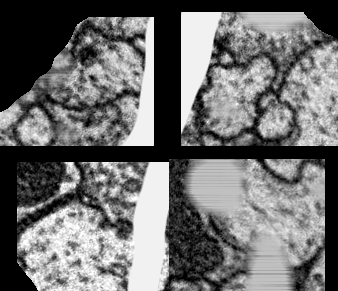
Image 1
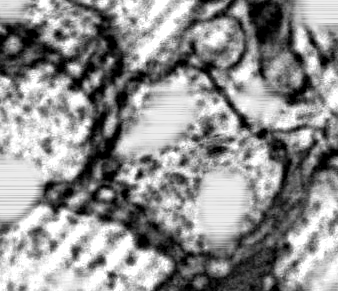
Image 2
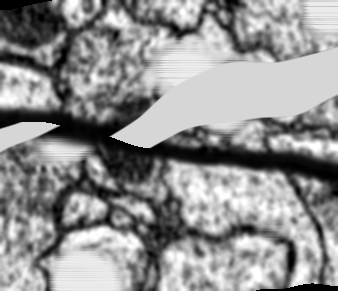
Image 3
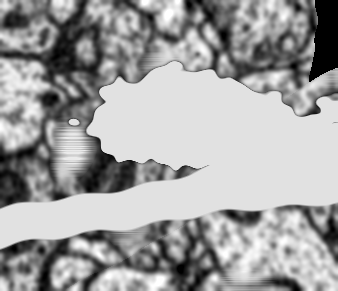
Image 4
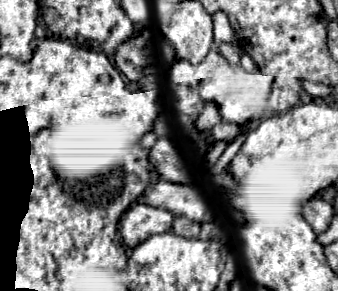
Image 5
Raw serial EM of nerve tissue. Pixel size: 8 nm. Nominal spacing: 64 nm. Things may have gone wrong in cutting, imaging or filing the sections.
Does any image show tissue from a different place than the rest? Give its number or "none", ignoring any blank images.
2

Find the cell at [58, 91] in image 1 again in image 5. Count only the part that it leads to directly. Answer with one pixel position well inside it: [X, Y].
[189, 28]

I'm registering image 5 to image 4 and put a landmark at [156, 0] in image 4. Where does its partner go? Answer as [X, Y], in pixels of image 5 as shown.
[189, 24]

